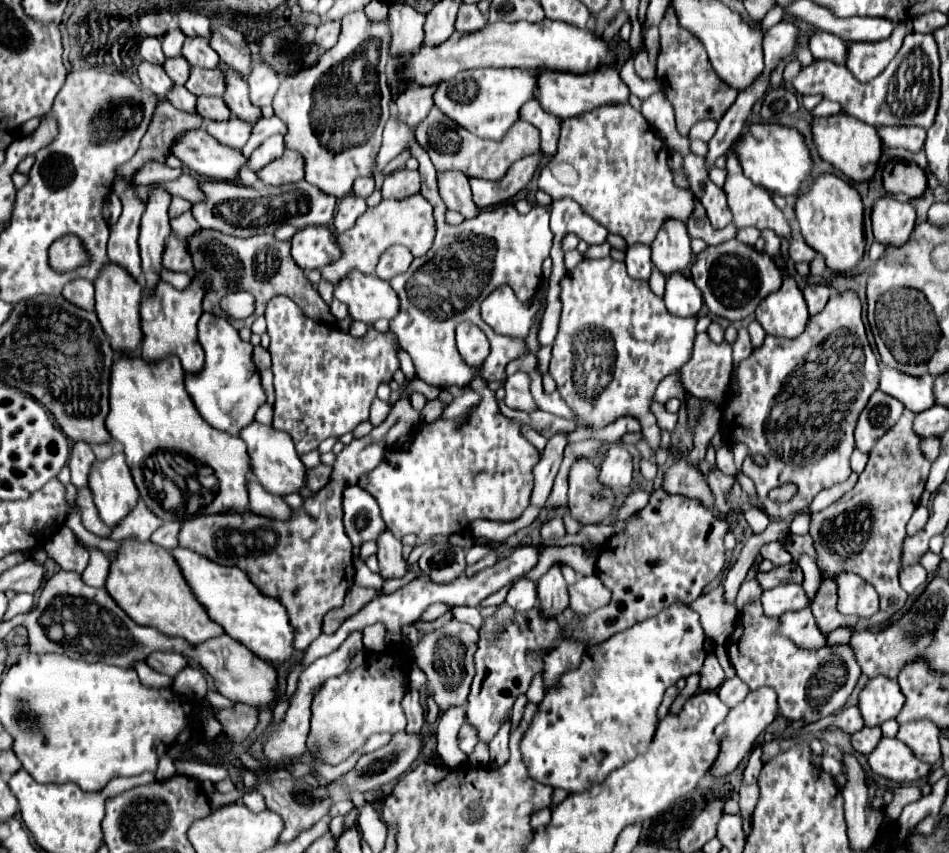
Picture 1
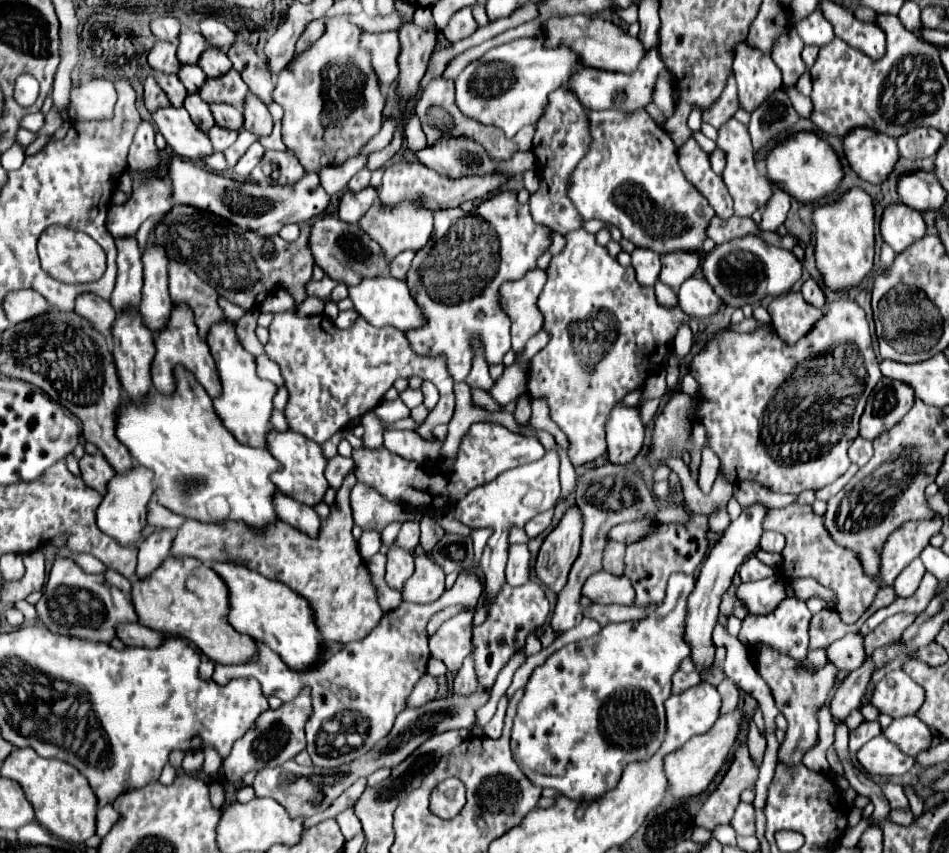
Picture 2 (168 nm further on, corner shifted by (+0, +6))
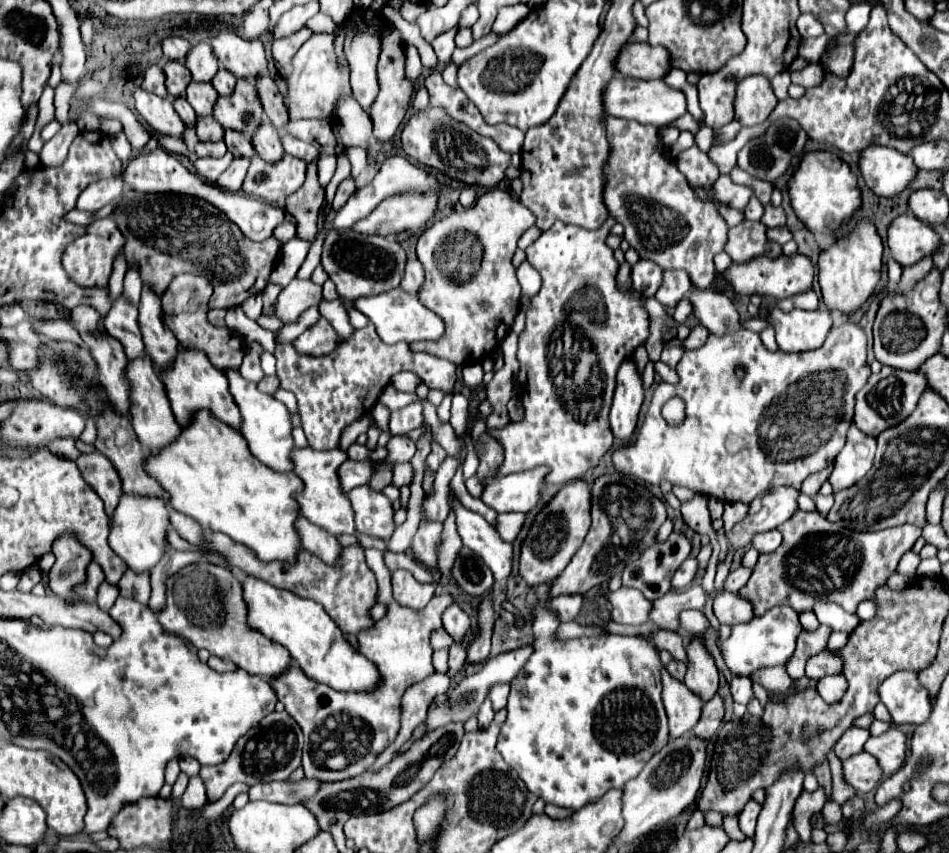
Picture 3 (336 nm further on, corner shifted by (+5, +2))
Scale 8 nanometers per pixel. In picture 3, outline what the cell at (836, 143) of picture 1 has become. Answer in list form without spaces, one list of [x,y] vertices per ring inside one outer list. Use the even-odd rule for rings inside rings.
[[[869,146],[859,160],[865,184],[883,198],[893,198],[901,194],[917,176],[919,168],[907,154],[897,154],[897,150],[885,150],[883,146]]]

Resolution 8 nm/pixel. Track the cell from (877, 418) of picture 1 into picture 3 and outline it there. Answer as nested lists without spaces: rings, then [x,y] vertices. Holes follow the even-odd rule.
[[[883,366],[881,372],[871,374],[867,384],[855,396],[855,416],[853,422],[865,430],[865,434],[879,436],[883,430],[897,426],[903,422],[917,406],[919,396],[927,388],[927,378],[919,370],[899,370],[891,366]]]

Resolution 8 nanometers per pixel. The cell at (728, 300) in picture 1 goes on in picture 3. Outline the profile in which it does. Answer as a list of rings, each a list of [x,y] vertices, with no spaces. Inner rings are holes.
[[[793,254],[793,256],[781,256],[781,258],[759,258],[757,262],[747,262],[745,266],[741,264],[731,264],[731,268],[725,272],[725,278],[729,280],[729,284],[733,286],[733,290],[737,294],[761,294],[761,296],[773,296],[777,300],[781,298],[791,298],[795,294],[807,292],[813,288],[813,264],[809,260],[809,256],[803,254]]]

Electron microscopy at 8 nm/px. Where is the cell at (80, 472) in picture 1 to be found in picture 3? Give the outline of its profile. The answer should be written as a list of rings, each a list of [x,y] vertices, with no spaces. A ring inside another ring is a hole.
[[[89,454],[89,458],[81,458],[81,462],[77,462],[85,482],[89,486],[93,486],[93,490],[101,496],[101,500],[105,502],[105,512],[109,514],[109,518],[113,518],[113,510],[119,504],[119,498],[123,496],[121,490],[121,478],[115,470],[115,466],[109,462],[109,458],[105,458],[103,454]]]

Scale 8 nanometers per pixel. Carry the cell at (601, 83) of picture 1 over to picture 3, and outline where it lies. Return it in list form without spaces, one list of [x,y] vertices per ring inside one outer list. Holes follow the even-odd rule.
[[[617,74],[617,78],[613,78],[613,82],[609,82],[609,86],[607,86],[605,108],[607,108],[609,116],[629,118],[629,120],[637,120],[641,124],[665,128],[687,112],[687,102],[685,102],[685,94],[681,90],[667,86],[663,80],[649,82],[649,80],[635,80],[635,78]]]

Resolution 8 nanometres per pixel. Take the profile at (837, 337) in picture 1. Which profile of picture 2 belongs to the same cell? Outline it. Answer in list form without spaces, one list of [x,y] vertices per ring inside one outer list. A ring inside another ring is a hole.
[[[834,300],[826,306],[822,318],[814,324],[814,328],[802,338],[798,340],[796,344],[786,344],[778,338],[776,330],[768,328],[768,326],[760,326],[758,330],[750,332],[750,334],[734,334],[734,332],[726,332],[722,338],[718,340],[712,340],[710,344],[706,344],[692,360],[690,364],[690,374],[700,382],[700,396],[698,398],[692,398],[688,394],[682,394],[682,392],[674,392],[670,394],[670,400],[668,404],[664,406],[662,414],[656,418],[654,422],[654,448],[650,452],[650,462],[652,464],[662,464],[664,458],[668,458],[668,442],[672,442],[676,446],[676,452],[688,452],[690,450],[690,432],[686,434],[686,412],[692,404],[698,406],[698,412],[696,412],[696,420],[702,422],[706,426],[706,434],[708,434],[708,440],[706,440],[706,446],[710,446],[718,458],[720,458],[720,464],[722,464],[722,470],[726,474],[726,478],[730,482],[736,482],[736,480],[756,480],[760,482],[762,486],[770,488],[772,492],[780,492],[780,494],[800,494],[802,490],[820,490],[828,484],[832,484],[836,478],[840,478],[848,466],[850,466],[850,458],[848,458],[848,446],[850,442],[858,436],[858,420],[864,412],[864,406],[866,406],[866,400],[872,392],[872,388],[880,382],[882,378],[882,372],[878,368],[878,360],[876,360],[876,354],[872,350],[872,338],[870,338],[870,328],[868,328],[868,322],[864,318],[864,310],[856,304],[856,302],[848,302],[848,300]]]

